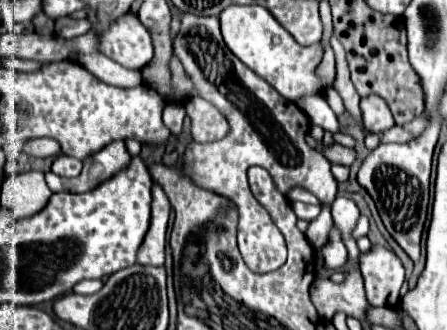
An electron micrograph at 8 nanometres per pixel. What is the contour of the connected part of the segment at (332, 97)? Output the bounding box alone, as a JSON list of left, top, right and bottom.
[324,87,344,115]

